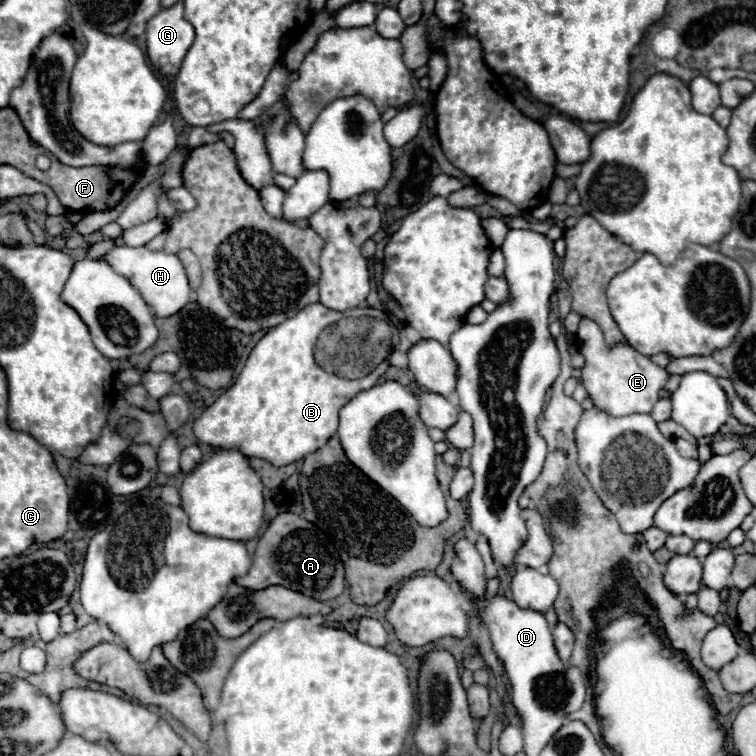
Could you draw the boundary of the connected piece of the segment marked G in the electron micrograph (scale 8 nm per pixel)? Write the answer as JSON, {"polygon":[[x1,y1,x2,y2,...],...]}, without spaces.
{"polygon":[[183,2,163,8,147,24,147,54,163,74,175,76,195,38,193,26,183,18]]}

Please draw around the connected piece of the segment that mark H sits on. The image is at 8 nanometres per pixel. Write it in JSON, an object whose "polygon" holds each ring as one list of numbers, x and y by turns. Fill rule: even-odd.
{"polygon":[[117,246,113,248,105,260,109,262,109,266,123,274,143,296,143,300,149,304,149,308,153,310,155,316,159,318,167,318,177,314,187,302,189,302,189,282,187,282,187,274,185,268,181,264,181,260,175,254,167,254,167,252,153,252,147,250,145,246,139,248,131,248,131,246]]}

